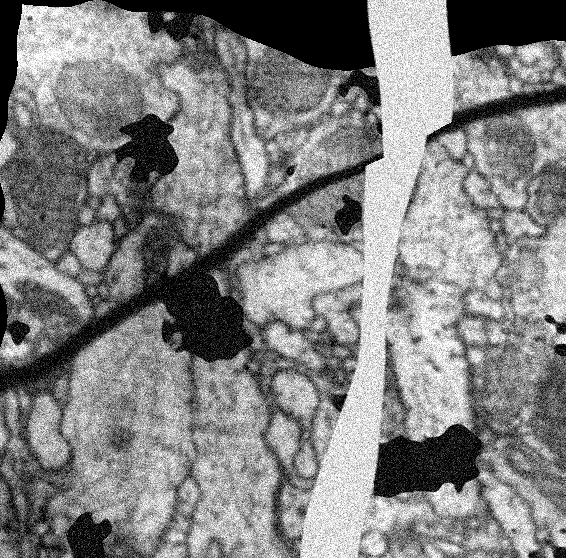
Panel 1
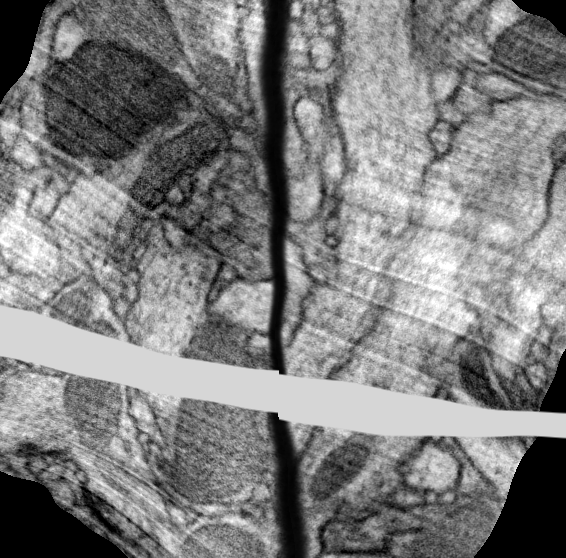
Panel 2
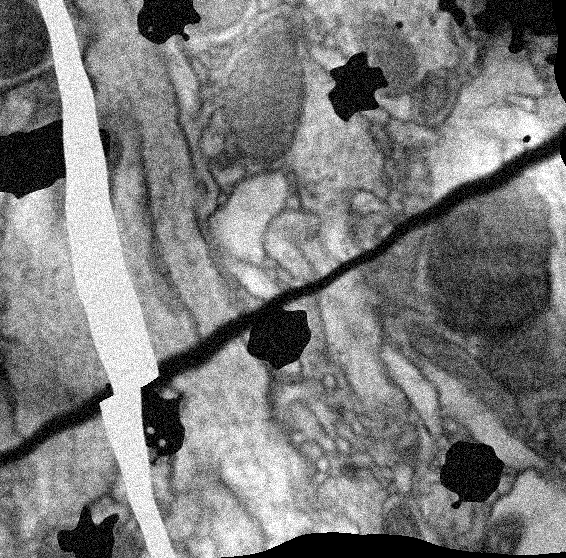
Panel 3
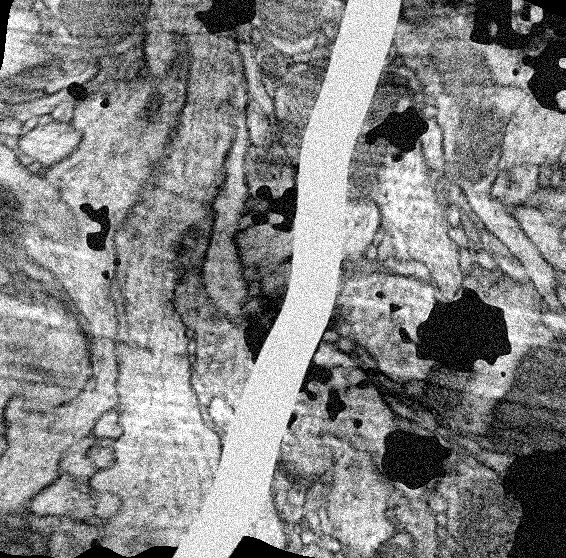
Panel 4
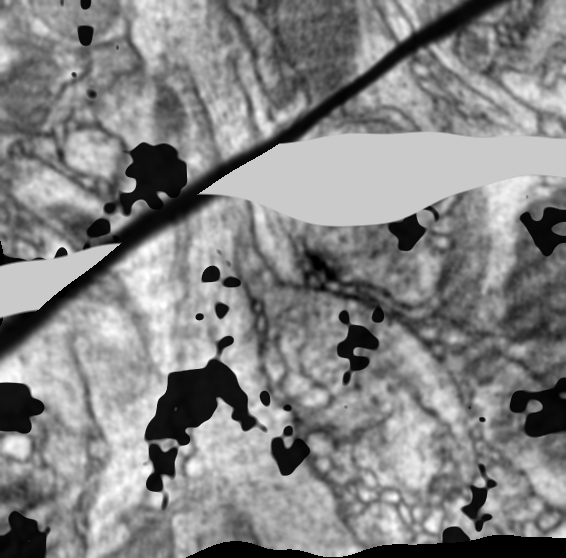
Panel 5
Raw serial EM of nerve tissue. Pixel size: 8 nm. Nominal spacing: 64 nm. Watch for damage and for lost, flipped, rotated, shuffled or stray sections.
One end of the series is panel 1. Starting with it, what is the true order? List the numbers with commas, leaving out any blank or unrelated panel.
1, 3, 2, 5, 4

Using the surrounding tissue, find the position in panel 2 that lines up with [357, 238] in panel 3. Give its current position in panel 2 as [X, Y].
[201, 209]

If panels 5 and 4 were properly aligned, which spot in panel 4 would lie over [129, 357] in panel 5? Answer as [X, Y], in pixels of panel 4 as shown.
[69, 367]

